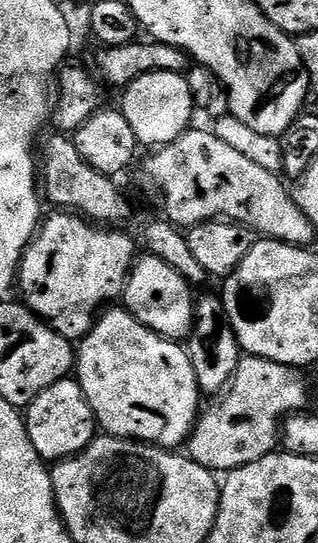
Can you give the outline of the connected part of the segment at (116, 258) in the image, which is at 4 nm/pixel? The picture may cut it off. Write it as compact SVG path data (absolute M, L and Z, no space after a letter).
M56 211L53 217L45 216L32 244L24 250L18 270L18 289L24 292L23 304L40 320L48 322L54 331L73 343L87 337L98 314L112 303L107 301L112 301L115 297L117 300L123 294L134 264L131 239L124 233L103 233L100 229L103 228L93 227L83 216L68 211Z

